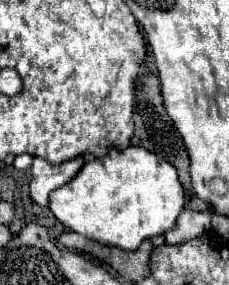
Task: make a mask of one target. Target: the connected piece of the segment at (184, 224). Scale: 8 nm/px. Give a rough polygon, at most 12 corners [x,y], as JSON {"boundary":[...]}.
{"boundary":[[185,209],[177,227],[165,233],[179,245],[211,231],[211,211]]}

